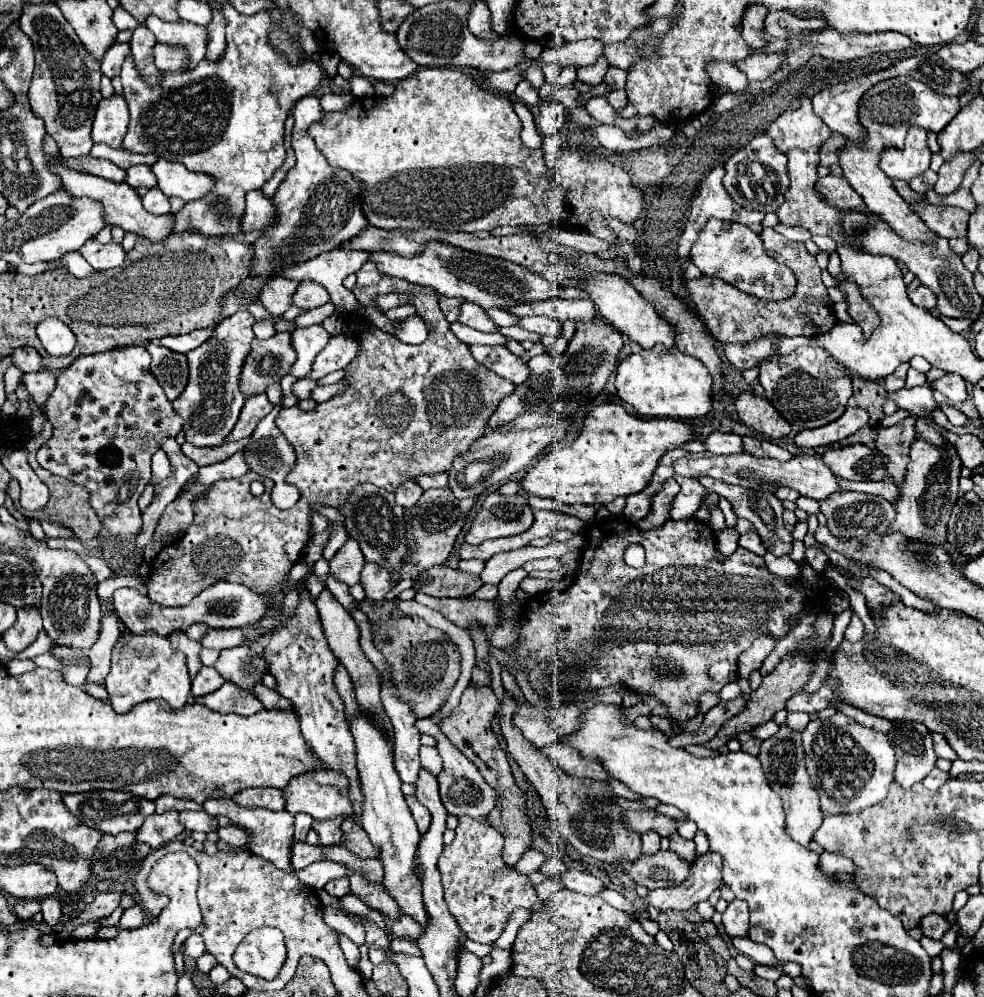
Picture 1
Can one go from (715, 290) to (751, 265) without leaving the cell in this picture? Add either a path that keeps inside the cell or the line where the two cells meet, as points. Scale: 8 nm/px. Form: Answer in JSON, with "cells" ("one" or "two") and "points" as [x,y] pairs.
{"cells":"two","points":[[703,275],[719,278],[749,295],[758,297],[763,301],[770,301]]}

